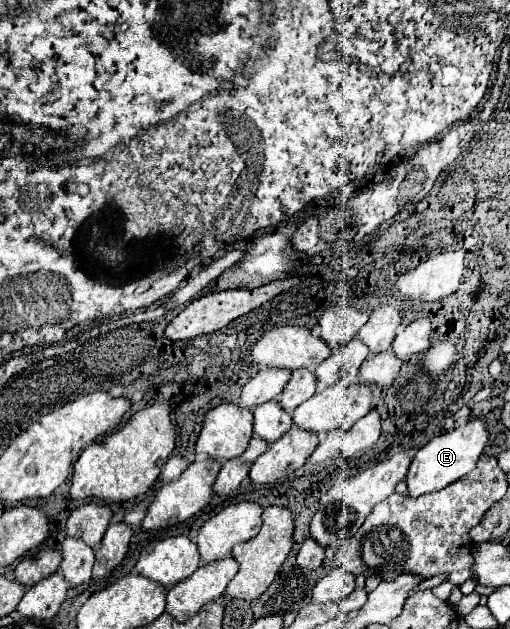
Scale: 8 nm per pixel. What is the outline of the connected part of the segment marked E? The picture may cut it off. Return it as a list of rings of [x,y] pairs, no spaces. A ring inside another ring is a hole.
[[[483,416],[471,418],[471,420],[467,420],[467,424],[455,428],[455,430],[449,430],[441,436],[435,436],[429,444],[425,444],[415,454],[415,458],[409,466],[409,472],[407,472],[409,496],[417,498],[421,494],[443,490],[445,486],[453,484],[455,480],[465,476],[467,472],[471,472],[477,466],[477,460],[481,460],[481,456],[485,454],[489,438],[491,438],[491,432],[489,432]]]

